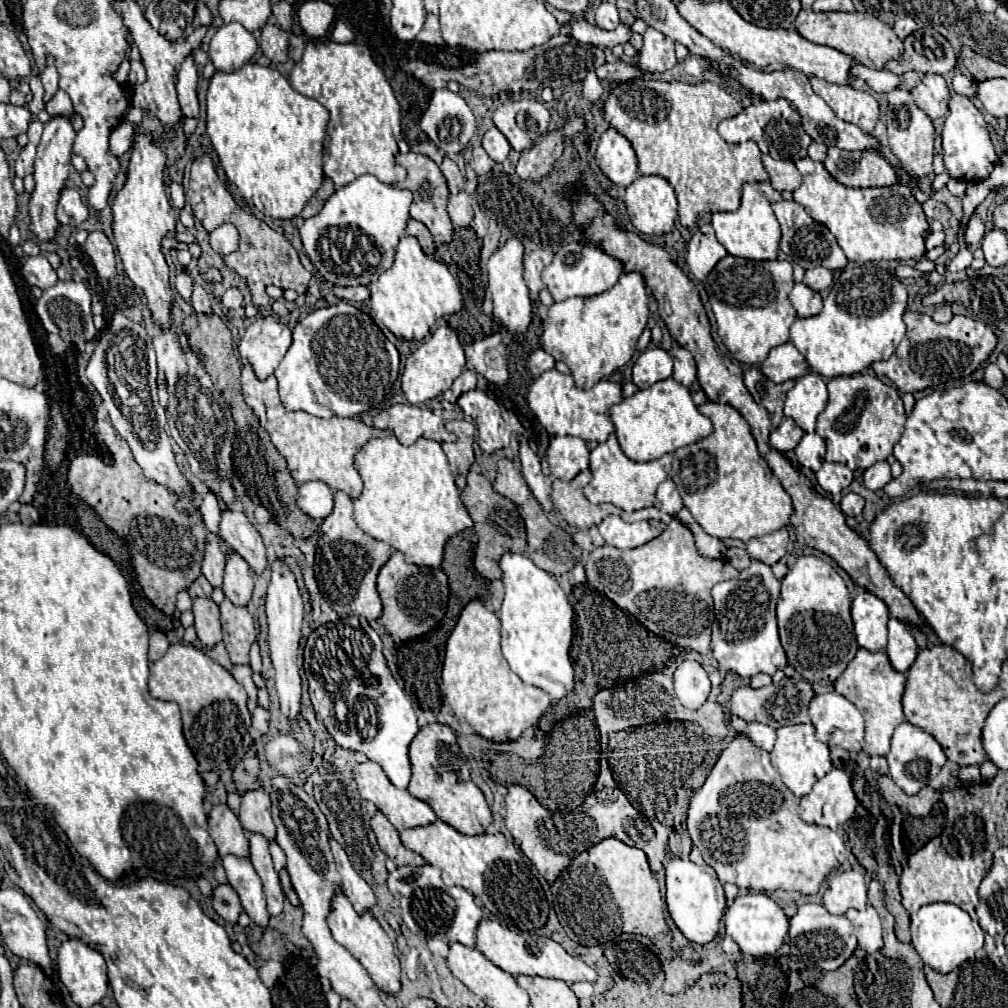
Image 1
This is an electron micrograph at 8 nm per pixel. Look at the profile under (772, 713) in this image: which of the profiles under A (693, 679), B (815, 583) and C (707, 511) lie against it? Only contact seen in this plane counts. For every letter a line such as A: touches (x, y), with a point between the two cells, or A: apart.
A: apart
B: touches (808, 682)
C: apart

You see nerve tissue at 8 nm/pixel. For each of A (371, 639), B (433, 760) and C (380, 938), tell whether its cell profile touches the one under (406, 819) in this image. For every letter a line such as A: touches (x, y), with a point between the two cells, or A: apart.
A: touches (386, 775)
B: touches (423, 801)
C: apart

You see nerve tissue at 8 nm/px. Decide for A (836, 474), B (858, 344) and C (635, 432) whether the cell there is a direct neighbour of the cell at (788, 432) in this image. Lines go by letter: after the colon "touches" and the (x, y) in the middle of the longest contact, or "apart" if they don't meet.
A: apart
B: apart
C: apart

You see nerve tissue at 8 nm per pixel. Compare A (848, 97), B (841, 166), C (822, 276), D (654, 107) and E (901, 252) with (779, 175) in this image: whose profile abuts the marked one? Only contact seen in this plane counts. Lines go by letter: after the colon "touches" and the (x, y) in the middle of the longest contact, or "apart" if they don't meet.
A: apart
B: apart
C: apart
D: touches (764, 167)
E: touches (801, 176)

